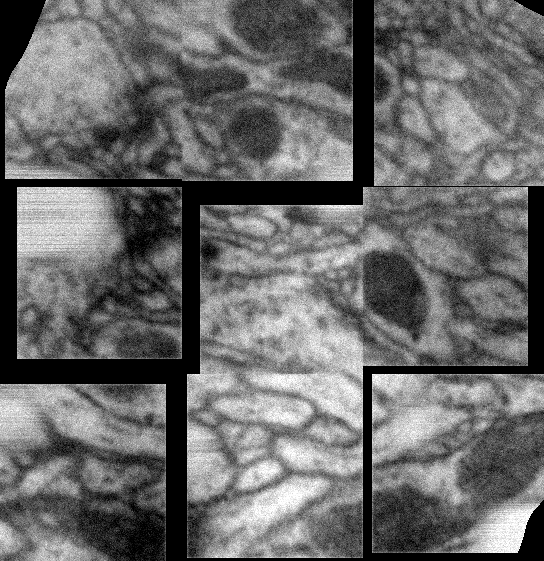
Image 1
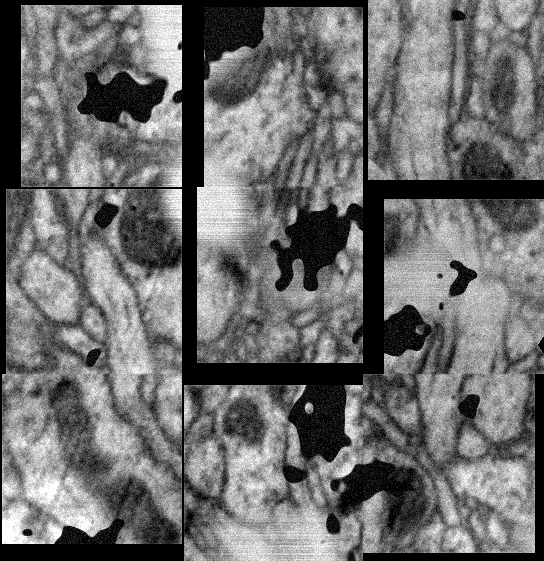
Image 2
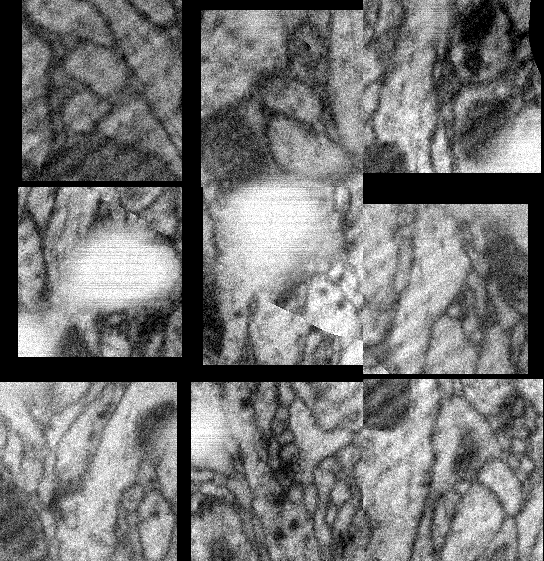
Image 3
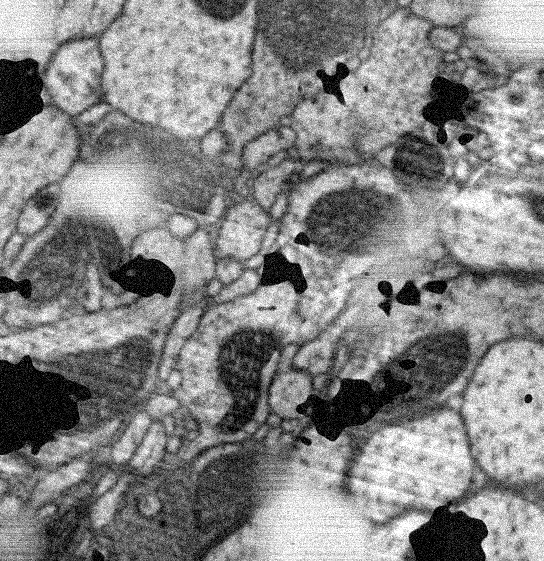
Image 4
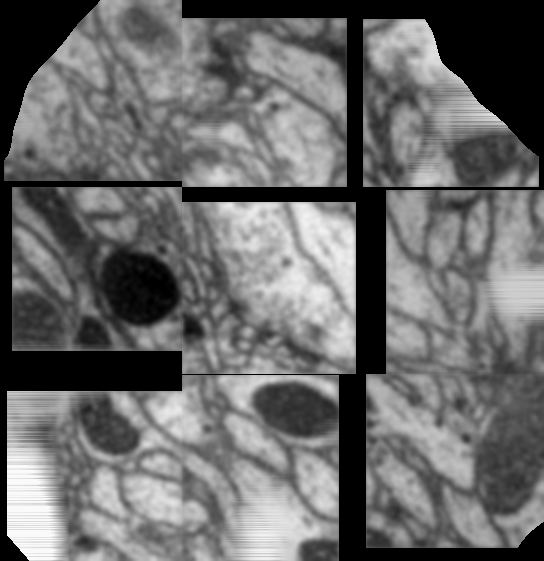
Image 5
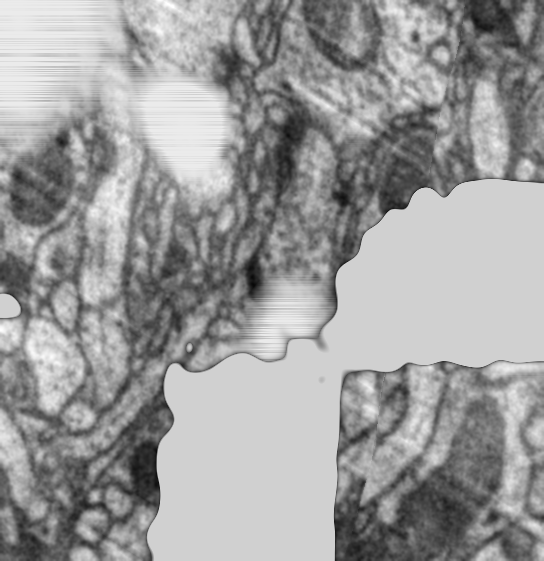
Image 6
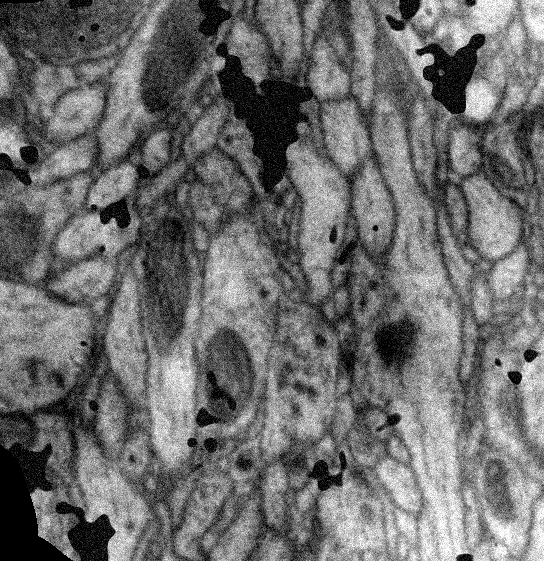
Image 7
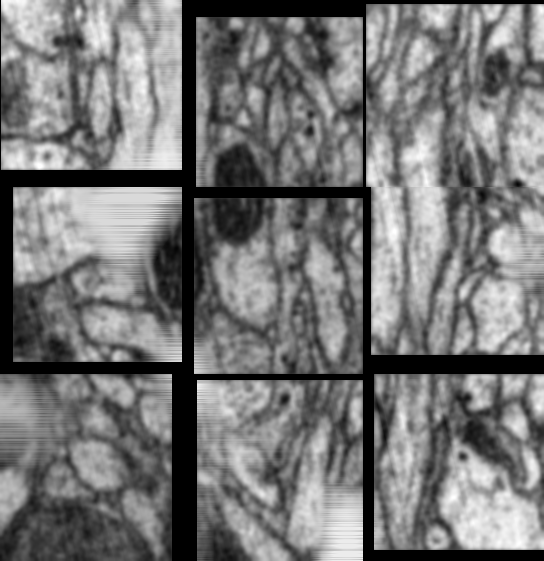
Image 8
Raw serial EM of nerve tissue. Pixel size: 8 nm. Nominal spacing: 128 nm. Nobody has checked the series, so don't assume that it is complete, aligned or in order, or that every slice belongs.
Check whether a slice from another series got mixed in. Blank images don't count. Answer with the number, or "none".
4

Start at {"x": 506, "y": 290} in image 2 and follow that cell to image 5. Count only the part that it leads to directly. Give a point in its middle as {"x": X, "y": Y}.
{"x": 158, "y": 464}

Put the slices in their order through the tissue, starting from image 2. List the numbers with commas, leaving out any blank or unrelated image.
2, 6, 1, 5, 3, 7, 8

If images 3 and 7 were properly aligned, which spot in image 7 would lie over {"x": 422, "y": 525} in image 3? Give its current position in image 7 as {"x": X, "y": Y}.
{"x": 441, "y": 213}

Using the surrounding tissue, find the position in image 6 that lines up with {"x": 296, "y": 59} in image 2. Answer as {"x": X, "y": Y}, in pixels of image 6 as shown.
{"x": 258, "y": 56}

